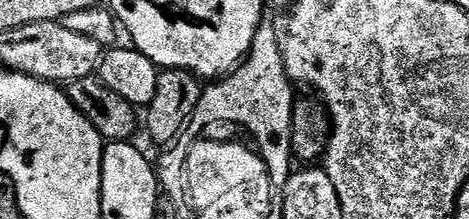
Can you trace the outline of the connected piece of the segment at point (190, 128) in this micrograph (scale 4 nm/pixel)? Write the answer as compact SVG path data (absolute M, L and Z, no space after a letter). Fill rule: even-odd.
M269 23L261 24L260 30L254 35L254 43L250 47L244 62L233 73L211 82L212 85L200 94L200 102L194 111L191 121L184 126L183 133L171 146L170 151L158 161L161 174L169 173L170 176L181 176L186 155L190 151L194 138L202 129L214 121L233 121L241 125L253 137L255 148L260 158L266 163L270 183L273 190L283 191L288 182L288 176L294 172L294 158L292 155L292 110L294 96L292 97L293 82L288 80L288 72L284 70L284 50L282 37Z

